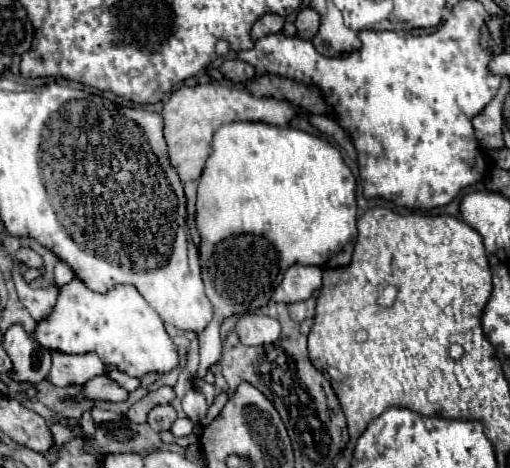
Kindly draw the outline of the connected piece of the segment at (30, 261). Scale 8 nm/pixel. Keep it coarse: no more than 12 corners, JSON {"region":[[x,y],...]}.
{"region":[[20,248],[16,258],[28,268],[40,270],[44,276],[42,258],[30,250]]}

